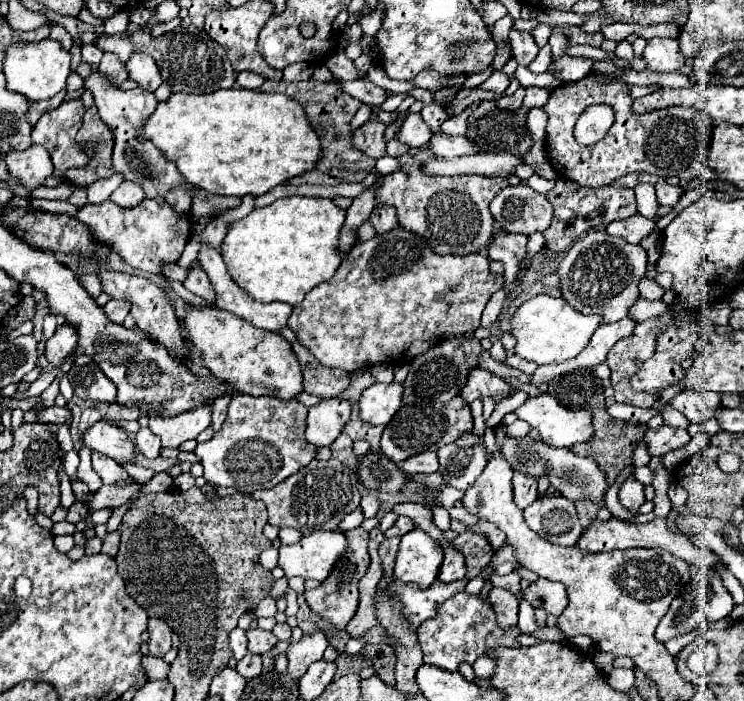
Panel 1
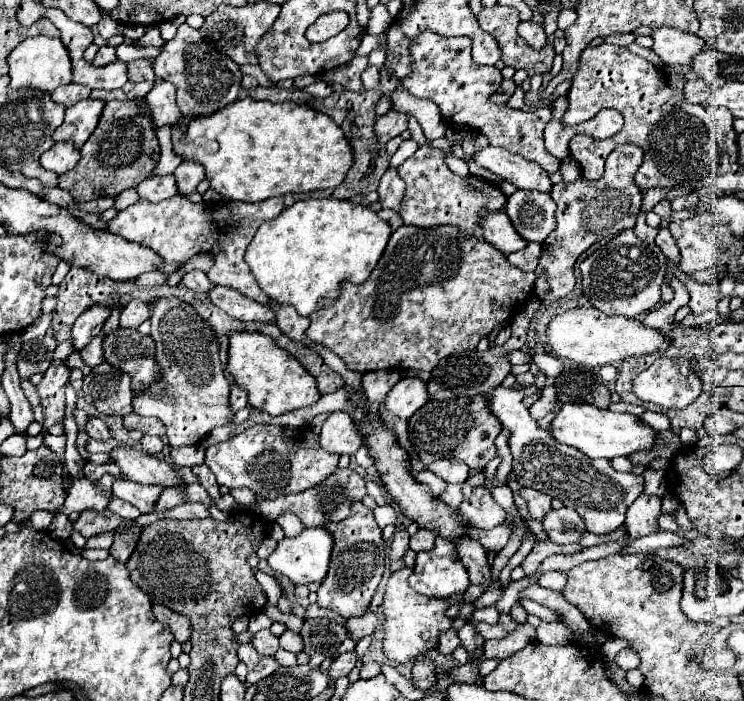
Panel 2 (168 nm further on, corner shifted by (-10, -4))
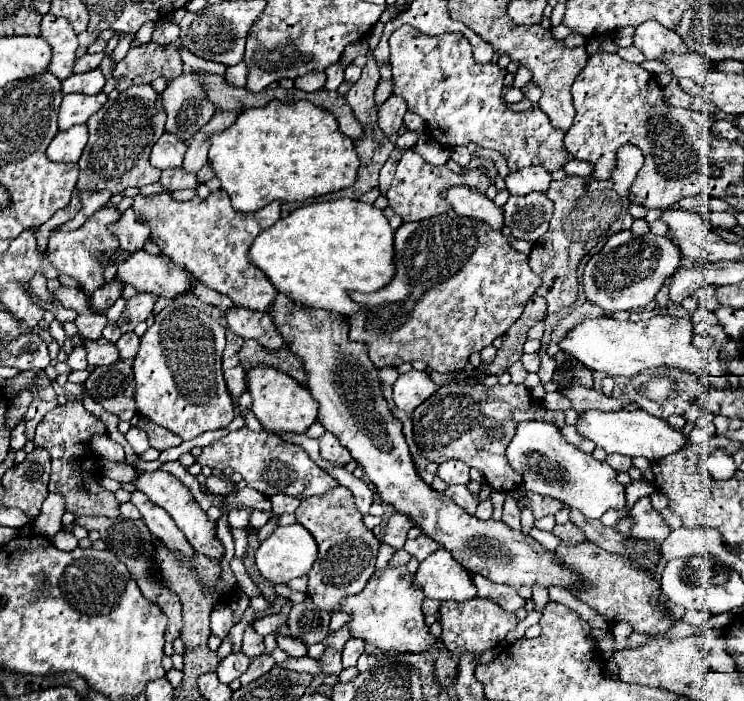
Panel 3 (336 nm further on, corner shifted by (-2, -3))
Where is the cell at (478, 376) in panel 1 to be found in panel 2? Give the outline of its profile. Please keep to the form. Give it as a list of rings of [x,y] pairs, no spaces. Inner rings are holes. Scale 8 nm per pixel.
[[[498,385],[488,393],[488,409],[502,423],[504,431],[510,431],[508,447],[514,457],[514,475],[522,487],[538,489],[550,497],[562,499],[566,507],[580,513],[590,533],[610,533],[624,523],[628,505],[644,491],[644,477],[632,473],[618,473],[606,459],[594,459],[582,455],[582,451],[558,443],[550,431],[540,429],[522,403],[524,391]]]

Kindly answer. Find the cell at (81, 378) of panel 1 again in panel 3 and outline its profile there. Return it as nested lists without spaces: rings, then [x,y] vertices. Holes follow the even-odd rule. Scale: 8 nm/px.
[[[130,360],[98,366],[86,380],[88,394],[120,420],[132,420],[134,408],[134,370]]]

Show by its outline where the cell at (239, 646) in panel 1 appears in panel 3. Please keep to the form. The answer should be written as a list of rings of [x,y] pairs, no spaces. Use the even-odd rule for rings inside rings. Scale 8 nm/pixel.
[[[232,652],[218,664],[216,674],[224,684],[230,684],[234,678],[240,678],[246,672],[248,664],[250,664],[248,656],[244,656],[242,652]]]

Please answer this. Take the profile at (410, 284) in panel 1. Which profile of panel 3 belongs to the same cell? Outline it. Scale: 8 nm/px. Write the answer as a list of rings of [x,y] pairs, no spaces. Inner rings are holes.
[[[446,212],[442,216],[436,216],[436,218],[428,218],[428,220],[420,220],[420,222],[406,222],[402,224],[398,230],[396,230],[396,238],[394,238],[394,246],[396,246],[396,256],[394,256],[394,262],[396,262],[396,276],[392,278],[392,282],[374,292],[374,294],[358,294],[354,292],[352,298],[356,302],[362,302],[364,304],[364,310],[352,314],[348,318],[350,322],[350,340],[356,340],[356,342],[366,342],[368,348],[370,348],[370,360],[374,362],[376,368],[386,368],[386,366],[400,366],[404,362],[414,362],[414,360],[424,360],[432,370],[436,372],[454,372],[454,370],[464,370],[468,366],[468,360],[470,360],[470,354],[472,352],[480,352],[482,348],[490,346],[498,336],[502,336],[522,314],[526,302],[532,298],[532,294],[538,290],[538,286],[542,284],[542,278],[538,274],[532,272],[532,268],[528,266],[528,254],[524,252],[518,252],[512,248],[510,244],[510,238],[506,232],[502,230],[496,230],[496,228],[490,228],[488,224],[482,224],[480,220],[470,220],[470,218],[464,218],[464,216],[458,216],[456,212]]]

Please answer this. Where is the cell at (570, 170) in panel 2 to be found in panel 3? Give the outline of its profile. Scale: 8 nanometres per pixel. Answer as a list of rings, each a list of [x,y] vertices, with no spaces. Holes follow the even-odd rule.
[[[572,160],[564,166],[564,170],[572,176],[590,176],[590,172],[594,172],[594,168],[590,168],[590,164],[582,162],[582,160]]]

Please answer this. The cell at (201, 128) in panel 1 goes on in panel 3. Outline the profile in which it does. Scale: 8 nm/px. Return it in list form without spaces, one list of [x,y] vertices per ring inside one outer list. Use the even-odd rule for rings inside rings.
[[[270,102],[268,106],[264,108],[248,108],[244,110],[236,124],[232,124],[228,130],[224,130],[222,134],[214,134],[212,138],[212,146],[210,146],[210,160],[212,160],[212,168],[216,172],[216,178],[220,180],[222,184],[222,190],[228,192],[230,200],[232,200],[232,206],[234,210],[238,212],[256,212],[258,208],[264,208],[266,204],[274,202],[274,200],[282,200],[282,202],[306,202],[310,198],[318,198],[318,196],[324,196],[324,194],[330,194],[330,192],[336,192],[336,190],[342,190],[342,188],[348,188],[350,184],[354,184],[356,180],[356,172],[358,172],[358,166],[360,166],[360,160],[358,160],[358,154],[356,154],[356,148],[354,148],[354,142],[342,134],[338,130],[338,120],[334,118],[332,112],[326,112],[324,108],[318,108],[310,102],[294,102],[294,104],[282,104],[282,102]]]

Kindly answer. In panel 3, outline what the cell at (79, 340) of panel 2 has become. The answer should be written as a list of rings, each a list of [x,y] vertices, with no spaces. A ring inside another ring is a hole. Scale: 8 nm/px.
[[[114,278],[112,282],[106,282],[102,288],[98,288],[94,294],[92,294],[92,298],[90,298],[90,308],[94,310],[94,312],[98,312],[98,310],[104,310],[104,308],[110,308],[120,296],[122,296],[122,290],[124,290],[124,284],[122,284],[122,280],[118,280],[118,278]]]

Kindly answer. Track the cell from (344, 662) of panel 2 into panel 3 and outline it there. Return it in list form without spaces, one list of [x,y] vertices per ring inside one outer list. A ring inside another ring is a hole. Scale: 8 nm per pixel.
[[[350,638],[344,644],[344,652],[342,652],[342,664],[344,664],[344,668],[356,666],[356,660],[364,652],[364,646],[366,646],[366,642],[364,640],[358,640],[358,638]]]

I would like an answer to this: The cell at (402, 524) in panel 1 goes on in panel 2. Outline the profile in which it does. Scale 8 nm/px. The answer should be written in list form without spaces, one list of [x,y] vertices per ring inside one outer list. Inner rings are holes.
[[[418,529],[418,531],[410,537],[410,549],[416,551],[416,553],[418,553],[418,551],[428,551],[428,549],[432,549],[434,539],[436,539],[436,533],[434,533],[434,531]]]

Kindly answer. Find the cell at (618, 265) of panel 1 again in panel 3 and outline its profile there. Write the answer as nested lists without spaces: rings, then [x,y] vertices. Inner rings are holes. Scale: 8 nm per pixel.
[[[630,230],[616,232],[586,264],[582,280],[586,300],[604,308],[608,314],[646,308],[664,286],[664,282],[680,268],[680,258],[682,256],[678,246],[672,244],[672,240],[668,240],[666,236],[648,232],[636,238]]]

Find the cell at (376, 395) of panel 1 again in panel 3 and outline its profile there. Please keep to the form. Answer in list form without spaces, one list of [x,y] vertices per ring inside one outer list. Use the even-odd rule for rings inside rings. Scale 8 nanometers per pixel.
[[[410,370],[400,374],[394,382],[394,404],[404,412],[414,412],[414,408],[428,400],[436,390],[438,386],[430,380],[428,372]]]

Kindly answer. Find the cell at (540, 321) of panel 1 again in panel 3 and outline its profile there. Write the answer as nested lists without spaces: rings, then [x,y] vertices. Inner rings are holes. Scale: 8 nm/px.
[[[660,314],[644,322],[620,322],[614,318],[588,318],[568,332],[568,336],[560,342],[560,348],[566,354],[572,354],[574,358],[578,358],[586,368],[604,372],[608,376],[632,378],[640,374],[642,370],[654,370],[660,366],[680,368],[696,376],[706,376],[706,374],[726,376],[728,374],[728,366],[720,358],[720,350],[714,346],[708,350],[698,350],[692,344],[690,320],[674,318],[668,314]]]

